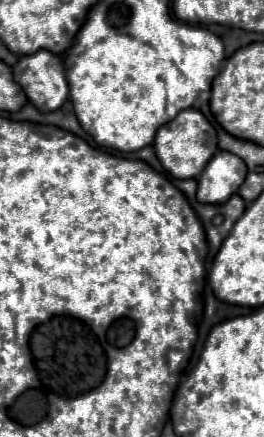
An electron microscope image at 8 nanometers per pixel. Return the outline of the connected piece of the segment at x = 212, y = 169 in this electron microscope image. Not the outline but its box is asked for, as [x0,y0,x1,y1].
[196,151,246,203]

